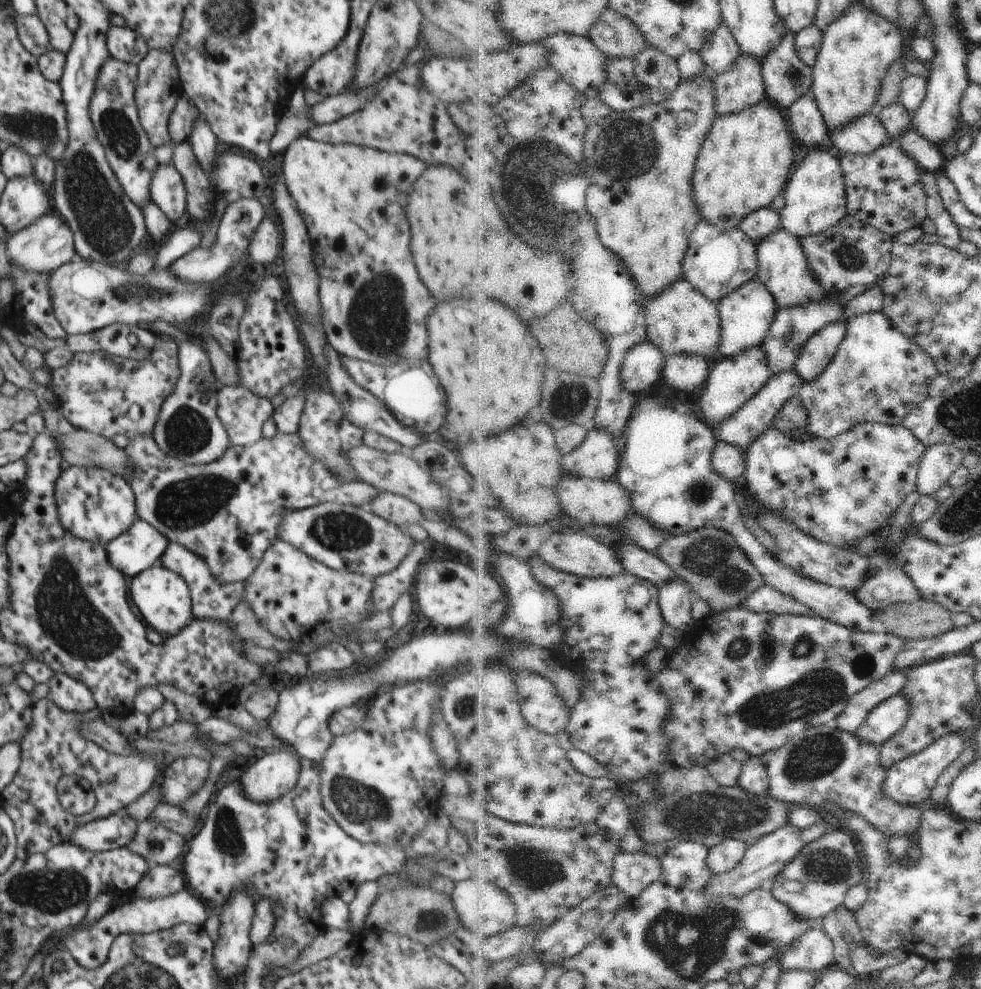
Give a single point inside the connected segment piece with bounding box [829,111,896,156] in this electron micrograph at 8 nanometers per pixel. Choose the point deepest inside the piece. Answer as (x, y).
(868, 134)

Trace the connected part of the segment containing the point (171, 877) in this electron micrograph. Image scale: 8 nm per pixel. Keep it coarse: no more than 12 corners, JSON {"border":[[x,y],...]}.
{"border":[[150,865],[133,893],[145,899],[186,888],[176,865]]}

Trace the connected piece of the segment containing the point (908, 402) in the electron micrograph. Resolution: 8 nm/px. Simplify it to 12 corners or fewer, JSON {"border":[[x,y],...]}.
{"border":[[886,313],[849,322],[802,387],[808,430],[902,425],[930,397],[933,357]]}

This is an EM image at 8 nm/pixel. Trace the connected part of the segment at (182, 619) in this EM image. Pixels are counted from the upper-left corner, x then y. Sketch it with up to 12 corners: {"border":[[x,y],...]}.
{"border":[[159,562],[130,596],[165,638],[195,618],[187,582]]}

